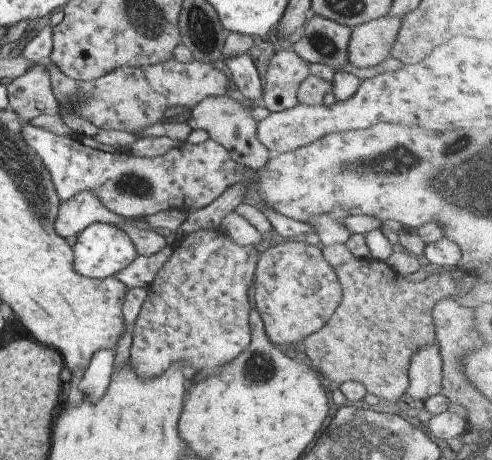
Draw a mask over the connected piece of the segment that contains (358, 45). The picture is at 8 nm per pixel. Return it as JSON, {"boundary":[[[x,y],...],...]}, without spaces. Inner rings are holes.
{"boundary":[[[385,16],[351,29],[348,42],[348,64],[357,68],[374,68],[391,56],[401,19]]]}

